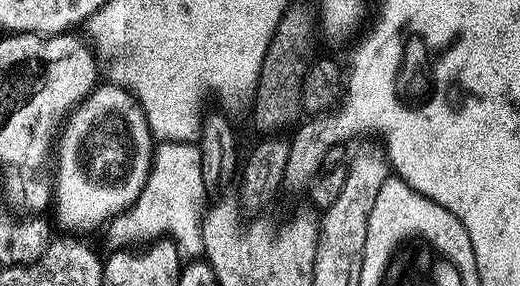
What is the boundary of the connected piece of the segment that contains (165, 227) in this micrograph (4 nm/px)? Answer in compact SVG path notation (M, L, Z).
M194 142L159 143L154 149L150 176L146 180L140 198L136 198L131 208L127 208L125 212L115 216L105 225L106 240L114 244L110 246L130 250L159 238L169 238L183 257L201 257L204 252L202 207L208 204L204 180L201 178L201 156L202 151Z

